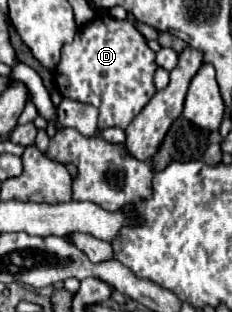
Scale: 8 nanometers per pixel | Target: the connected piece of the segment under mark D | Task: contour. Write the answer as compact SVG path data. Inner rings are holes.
M98 16L78 30L74 40L62 48L62 60L54 72L58 92L98 108L98 128L126 128L156 94L154 52L144 34L130 20Z

